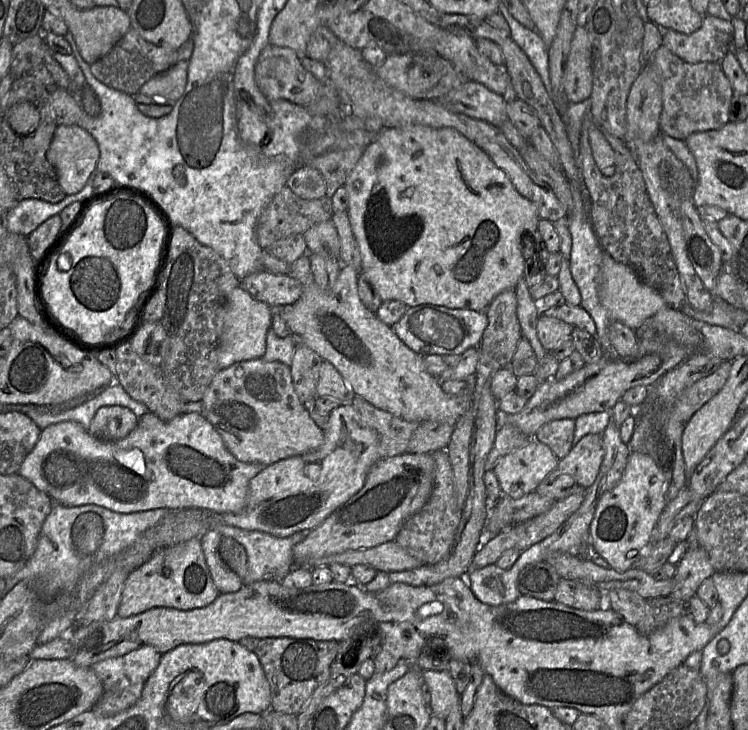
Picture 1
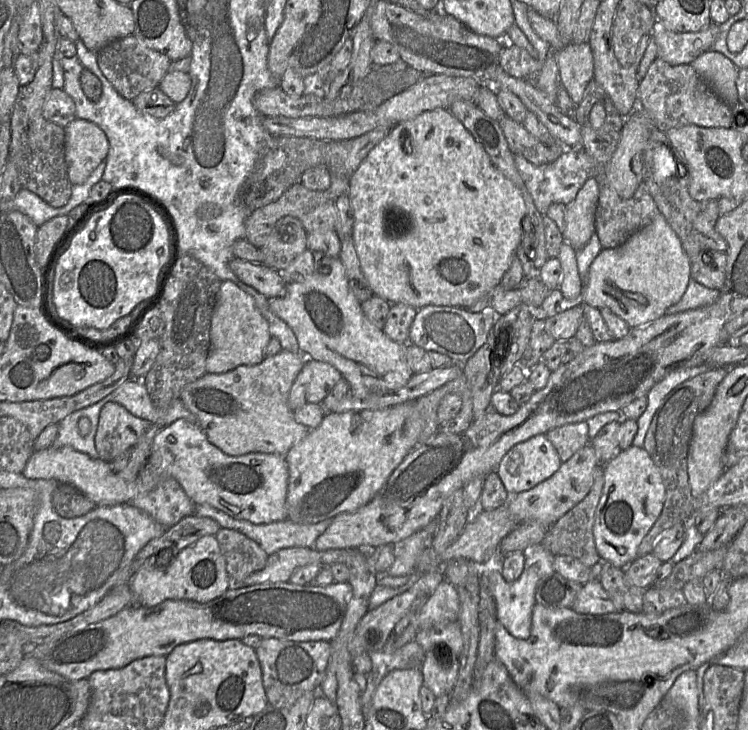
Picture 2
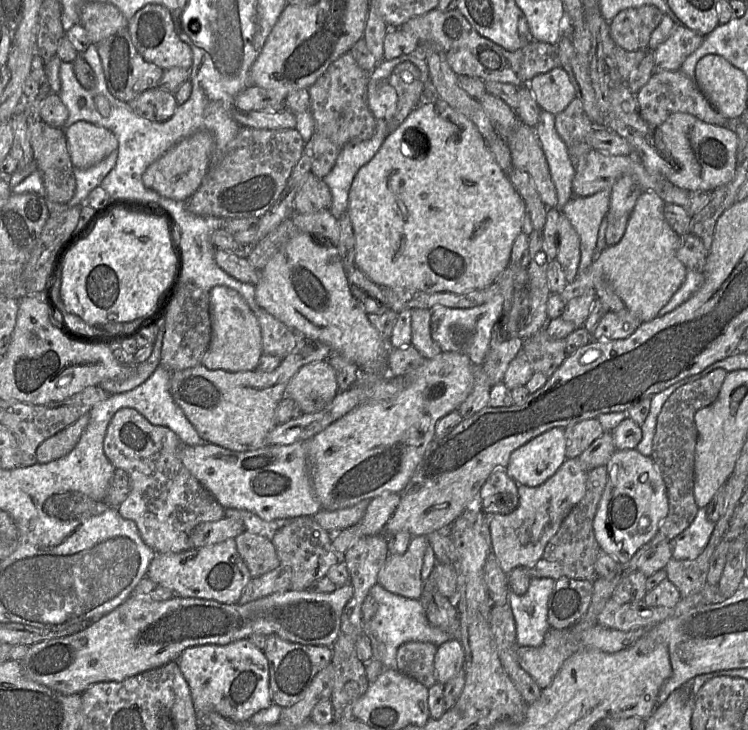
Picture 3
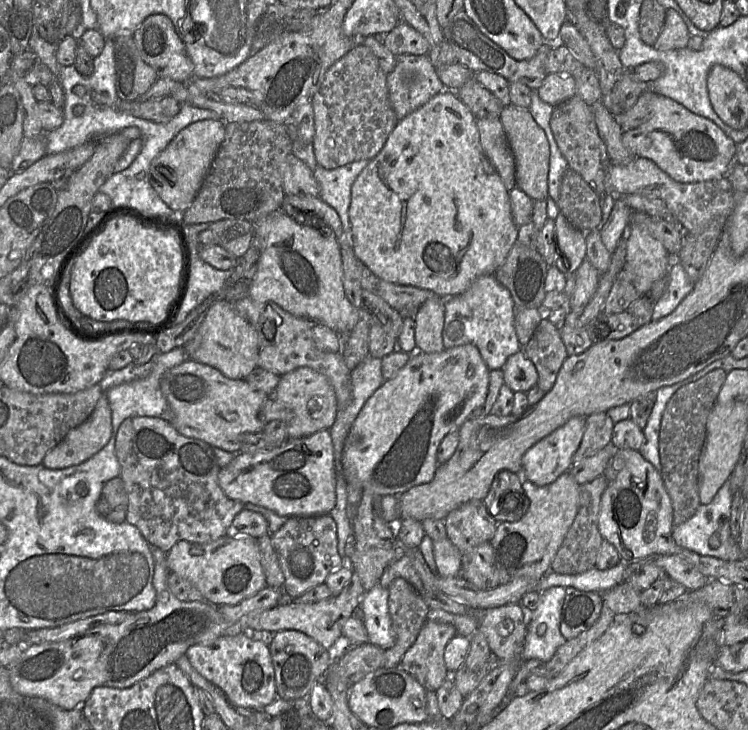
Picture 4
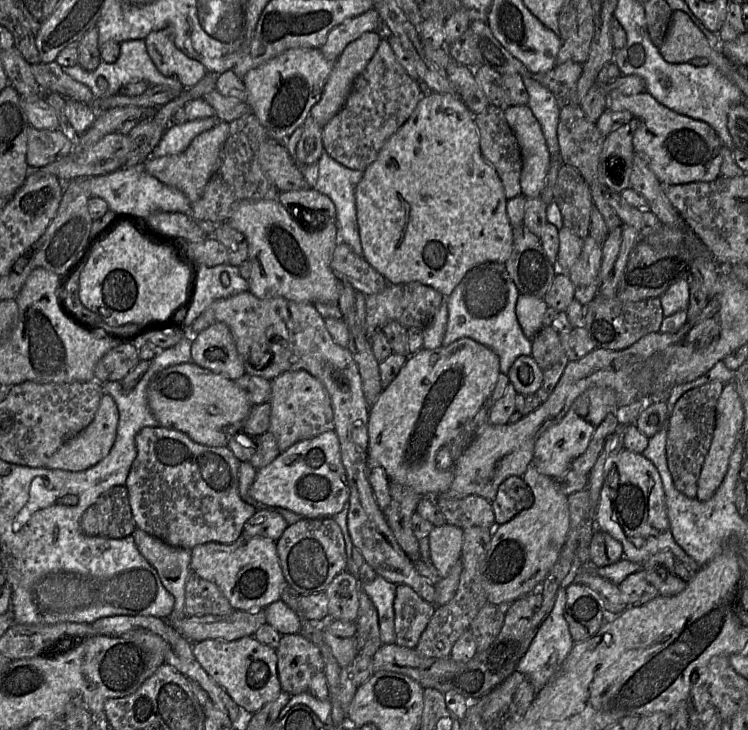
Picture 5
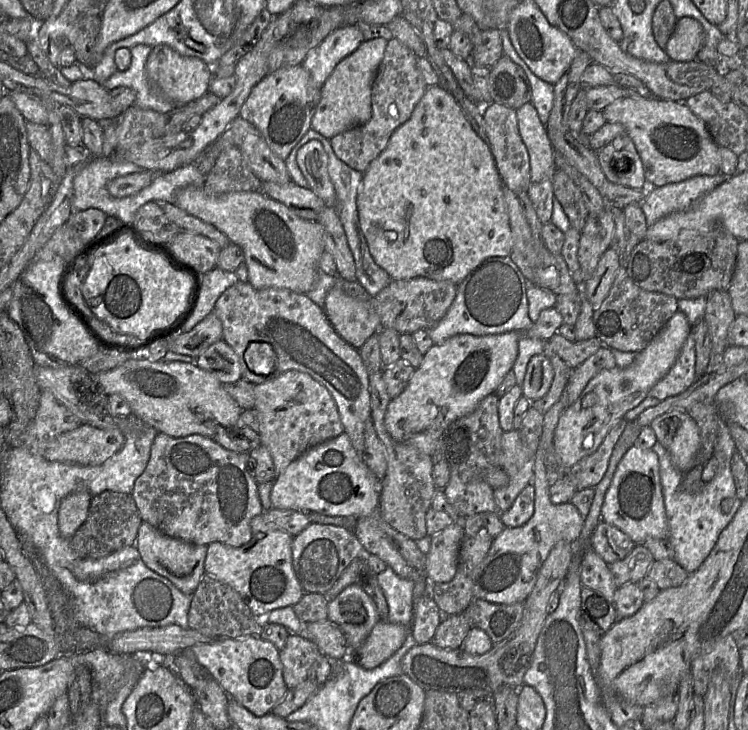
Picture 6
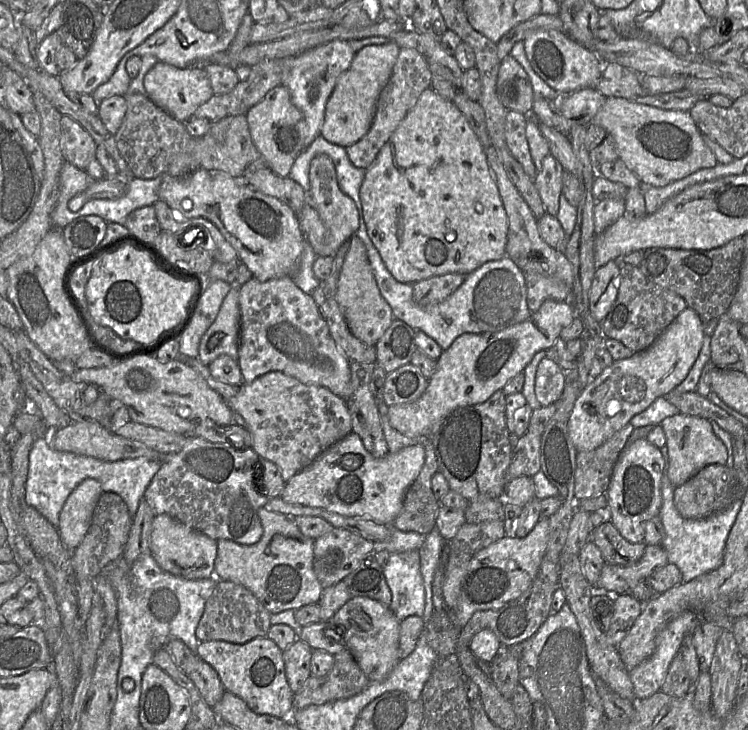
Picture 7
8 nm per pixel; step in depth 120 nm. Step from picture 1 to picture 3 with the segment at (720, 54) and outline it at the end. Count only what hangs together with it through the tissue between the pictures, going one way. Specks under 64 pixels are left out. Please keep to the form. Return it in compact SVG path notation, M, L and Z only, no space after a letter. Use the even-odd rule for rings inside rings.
M675 23L670 36L654 52L654 72L679 70L685 59L703 42L704 36Z

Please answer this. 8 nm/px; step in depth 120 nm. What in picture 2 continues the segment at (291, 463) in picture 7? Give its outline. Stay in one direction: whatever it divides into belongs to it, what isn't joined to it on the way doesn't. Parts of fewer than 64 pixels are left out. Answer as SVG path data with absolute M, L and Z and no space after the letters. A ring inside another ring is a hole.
M309 359L306 362L311 378L306 389L307 403L321 404L334 386L341 380L342 374L326 362Z

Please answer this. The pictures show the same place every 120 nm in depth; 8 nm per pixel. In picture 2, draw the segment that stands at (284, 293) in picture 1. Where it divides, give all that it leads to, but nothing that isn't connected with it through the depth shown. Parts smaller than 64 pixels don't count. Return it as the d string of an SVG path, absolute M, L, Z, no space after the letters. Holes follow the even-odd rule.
M233 257L229 267L242 283L254 288L267 299L281 296L285 292L285 284L280 272L262 263Z

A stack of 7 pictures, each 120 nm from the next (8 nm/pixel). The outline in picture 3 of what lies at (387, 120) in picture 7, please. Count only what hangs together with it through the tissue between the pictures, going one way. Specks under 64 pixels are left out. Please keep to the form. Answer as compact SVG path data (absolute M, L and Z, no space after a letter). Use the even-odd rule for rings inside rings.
M348 51L331 63L309 87L310 110L314 120L311 172L316 177L322 179L331 171L339 152L346 144L365 140L373 135L376 119L367 103L370 74L371 72L358 65Z

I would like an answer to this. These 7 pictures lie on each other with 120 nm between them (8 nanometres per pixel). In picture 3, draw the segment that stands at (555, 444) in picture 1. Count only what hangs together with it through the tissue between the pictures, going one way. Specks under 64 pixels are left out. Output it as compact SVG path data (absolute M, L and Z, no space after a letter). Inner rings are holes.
M597 418L584 420L564 428L566 459L579 457L604 432Z

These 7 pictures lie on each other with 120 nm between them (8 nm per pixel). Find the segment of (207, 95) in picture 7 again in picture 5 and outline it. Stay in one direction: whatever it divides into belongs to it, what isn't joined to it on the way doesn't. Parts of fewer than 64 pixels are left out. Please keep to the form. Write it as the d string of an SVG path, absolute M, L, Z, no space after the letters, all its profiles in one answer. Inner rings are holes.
M171 27L152 31L144 41L158 71L177 79L184 88L192 88L208 73L202 63L189 58L176 47Z

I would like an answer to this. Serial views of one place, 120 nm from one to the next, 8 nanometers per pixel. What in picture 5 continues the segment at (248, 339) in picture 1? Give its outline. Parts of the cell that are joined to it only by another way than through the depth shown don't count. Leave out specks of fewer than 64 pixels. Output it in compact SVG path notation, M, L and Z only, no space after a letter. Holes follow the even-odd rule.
M215 322L200 332L191 344L192 363L232 381L245 374L245 368L228 326Z

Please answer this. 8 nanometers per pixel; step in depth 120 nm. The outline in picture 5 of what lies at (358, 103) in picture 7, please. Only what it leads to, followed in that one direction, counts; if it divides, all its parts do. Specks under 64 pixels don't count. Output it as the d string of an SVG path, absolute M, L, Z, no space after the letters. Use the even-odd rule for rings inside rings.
M366 32L349 43L335 61L319 101L310 110L321 128L342 108L354 80L372 59L381 40L376 32Z

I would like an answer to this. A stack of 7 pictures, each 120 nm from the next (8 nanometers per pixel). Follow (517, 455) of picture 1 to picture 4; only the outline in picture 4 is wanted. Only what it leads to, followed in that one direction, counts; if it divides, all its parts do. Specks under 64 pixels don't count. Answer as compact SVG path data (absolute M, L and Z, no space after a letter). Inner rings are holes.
M572 417L564 425L530 447L522 457L521 473L524 478L537 486L553 483L573 464L573 455L580 446L585 431L586 417Z

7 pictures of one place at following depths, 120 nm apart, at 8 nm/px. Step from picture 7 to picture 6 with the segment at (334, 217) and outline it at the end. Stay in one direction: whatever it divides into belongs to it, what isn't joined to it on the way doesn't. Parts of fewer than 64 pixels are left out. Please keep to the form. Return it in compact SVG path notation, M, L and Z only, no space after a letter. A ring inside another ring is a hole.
M316 139L308 141L298 150L296 160L309 188L326 206L334 206L336 193L328 174L328 155L321 142Z

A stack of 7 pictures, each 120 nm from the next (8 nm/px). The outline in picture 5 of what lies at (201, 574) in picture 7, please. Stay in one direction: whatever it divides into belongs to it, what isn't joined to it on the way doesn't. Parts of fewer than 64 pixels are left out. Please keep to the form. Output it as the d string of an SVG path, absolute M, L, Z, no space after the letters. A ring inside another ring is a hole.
M136 528L132 534L143 557L156 569L163 586L173 595L174 607L167 621L171 624L185 615L185 585L192 573L190 549L171 546Z

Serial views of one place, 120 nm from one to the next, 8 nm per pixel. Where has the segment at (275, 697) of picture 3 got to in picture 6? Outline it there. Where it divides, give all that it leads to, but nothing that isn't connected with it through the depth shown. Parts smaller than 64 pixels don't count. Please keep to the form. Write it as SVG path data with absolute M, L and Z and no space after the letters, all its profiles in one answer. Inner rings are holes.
M290 634L284 648L279 651L287 688L293 689L306 681L312 665L322 655L310 639L299 634Z

